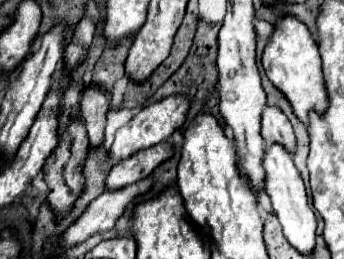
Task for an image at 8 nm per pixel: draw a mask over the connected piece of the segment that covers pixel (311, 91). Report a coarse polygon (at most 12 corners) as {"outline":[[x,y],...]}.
{"outline":[[293,16],[277,22],[263,68],[309,126],[327,110],[317,42]]}

